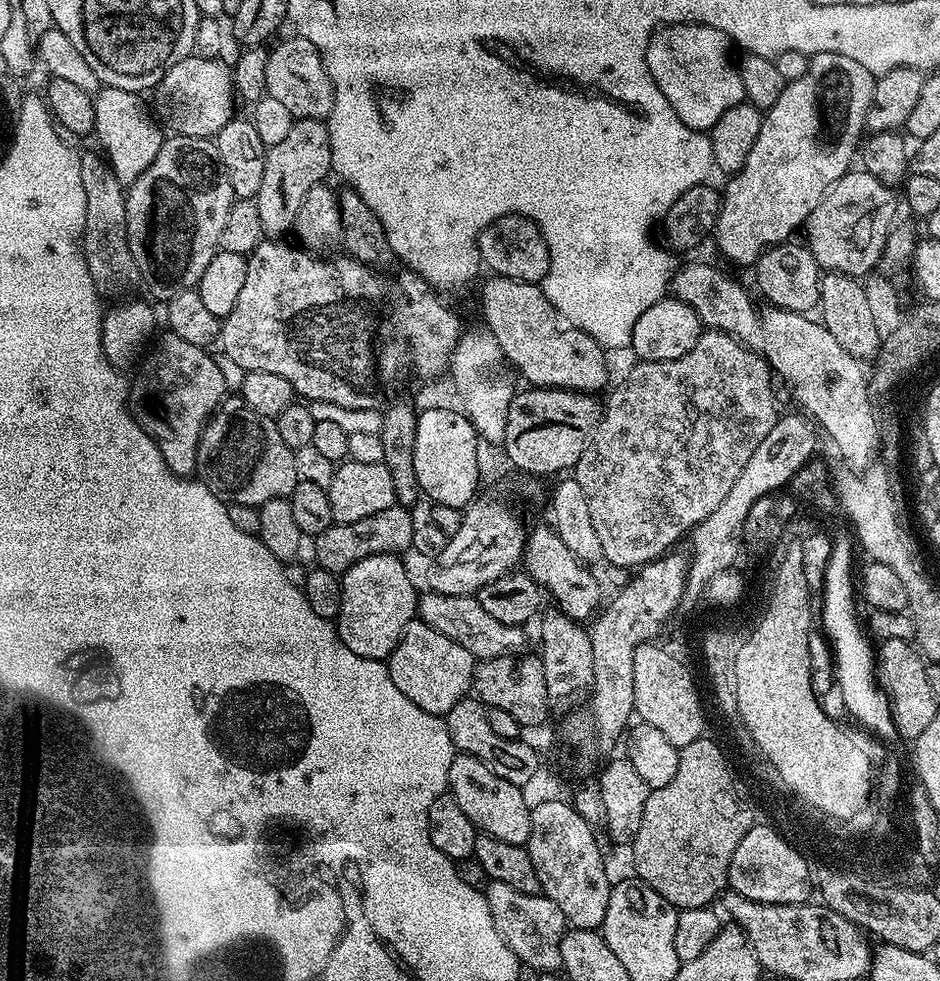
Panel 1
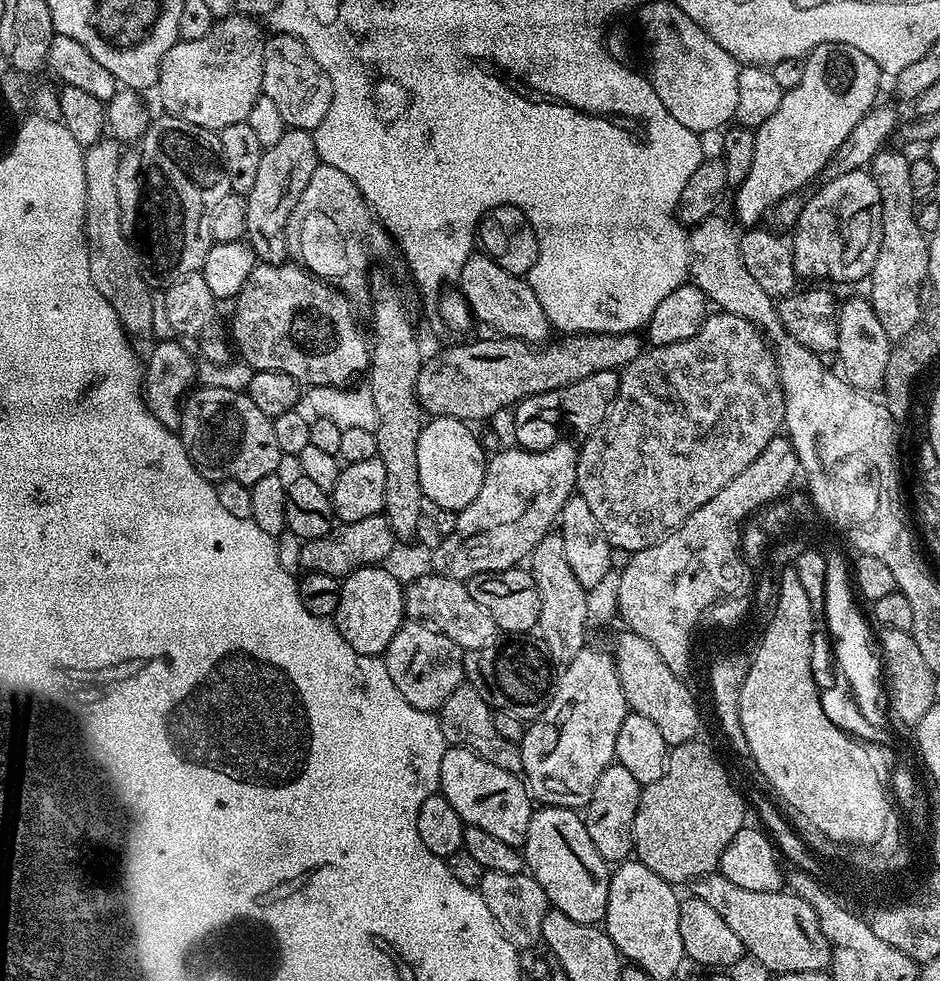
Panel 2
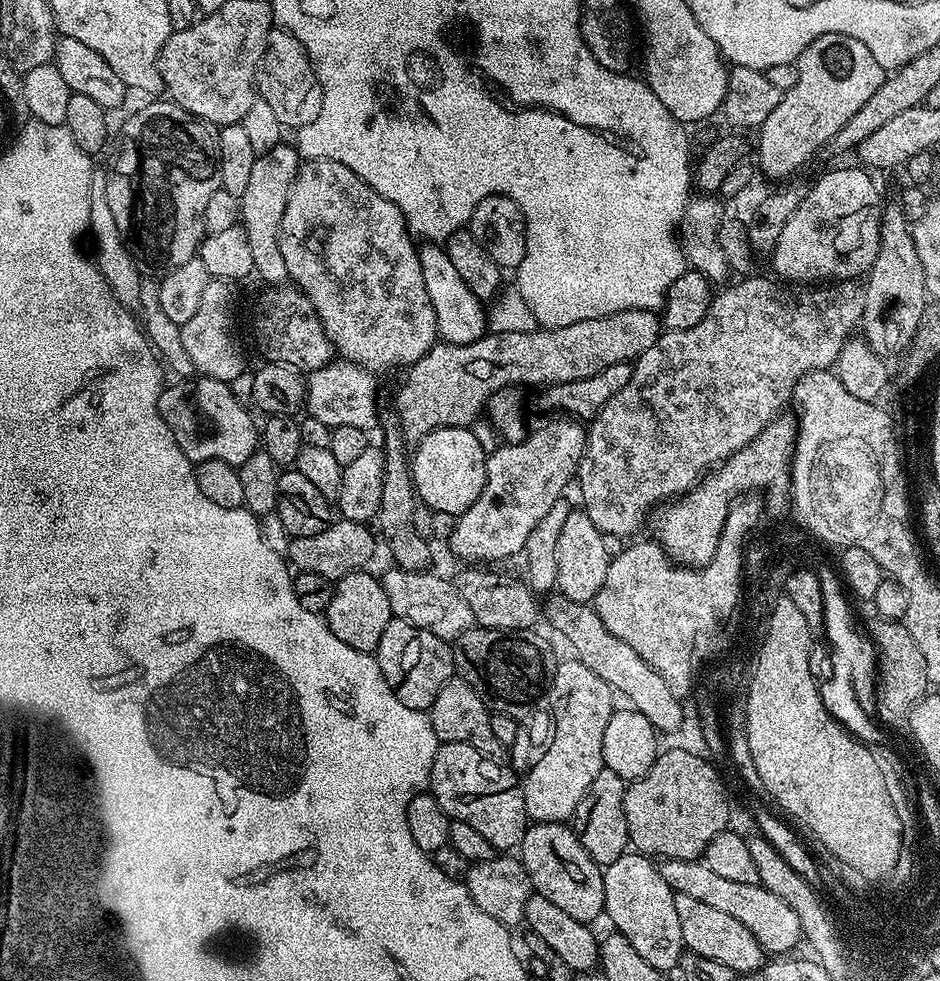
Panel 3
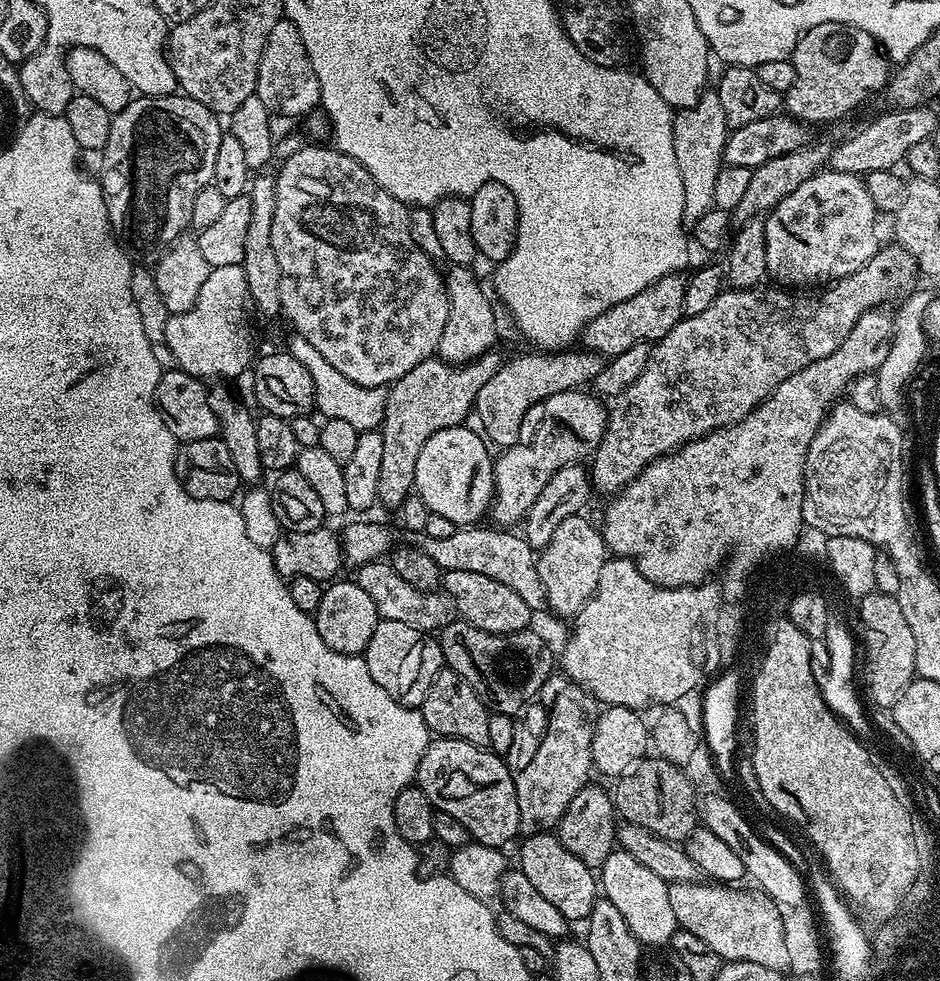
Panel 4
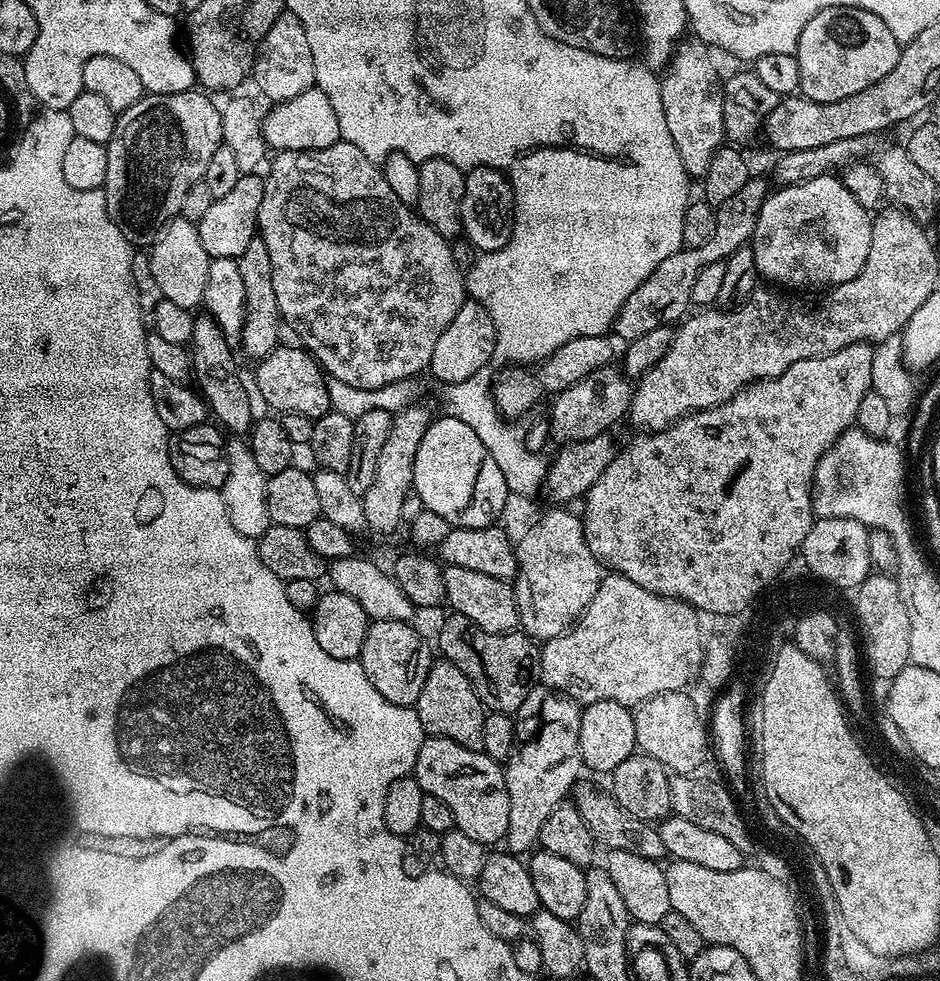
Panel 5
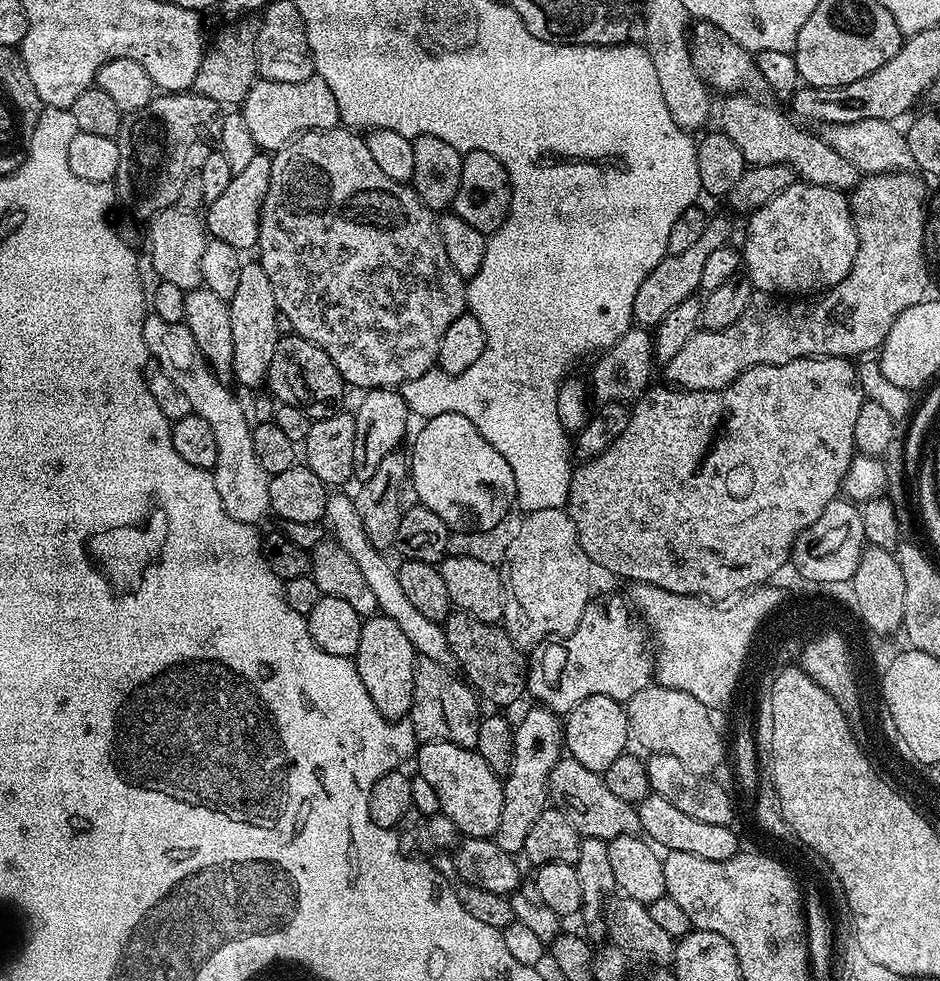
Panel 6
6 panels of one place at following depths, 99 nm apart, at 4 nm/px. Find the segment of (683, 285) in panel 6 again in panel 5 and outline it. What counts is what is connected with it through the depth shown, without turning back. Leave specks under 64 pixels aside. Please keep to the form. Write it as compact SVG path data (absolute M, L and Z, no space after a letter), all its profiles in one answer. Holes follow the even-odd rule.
M753 175L746 186L740 187L733 196L726 198L726 202L715 205L714 234L710 234L702 246L679 248L670 254L670 258L665 258L658 262L658 266L654 266L650 278L646 278L642 286L638 286L638 290L634 290L634 294L630 294L630 298L626 298L618 310L614 332L621 336L621 341L637 340L642 338L642 334L650 334L650 330L667 328L685 319L692 304L694 281L698 274L702 274L704 267L711 266L713 262L728 260L734 250L745 247L751 241L754 226L758 226L758 214L762 210L764 199L770 194L769 181L765 180Z

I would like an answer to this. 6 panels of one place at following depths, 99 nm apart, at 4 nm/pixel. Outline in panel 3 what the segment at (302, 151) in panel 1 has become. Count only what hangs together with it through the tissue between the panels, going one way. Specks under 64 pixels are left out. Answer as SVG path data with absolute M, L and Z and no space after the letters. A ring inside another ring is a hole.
M281 142L274 150L266 150L257 155L250 173L246 194L239 196L239 223L246 230L246 242L250 242L250 254L254 257L253 273L261 276L268 286L280 286L288 280L286 262L282 259L282 246L278 246L282 214L286 214L286 202L290 198L290 190L294 178L298 174L302 157L291 143Z

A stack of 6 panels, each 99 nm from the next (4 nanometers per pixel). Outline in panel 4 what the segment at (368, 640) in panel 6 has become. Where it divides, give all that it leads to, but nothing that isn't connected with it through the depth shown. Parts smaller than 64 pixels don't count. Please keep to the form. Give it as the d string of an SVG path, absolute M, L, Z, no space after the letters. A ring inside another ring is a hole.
M382 620L374 626L374 635L362 653L370 678L390 694L404 708L419 709L423 704L434 678L445 667L440 641L435 635L406 626L406 622Z

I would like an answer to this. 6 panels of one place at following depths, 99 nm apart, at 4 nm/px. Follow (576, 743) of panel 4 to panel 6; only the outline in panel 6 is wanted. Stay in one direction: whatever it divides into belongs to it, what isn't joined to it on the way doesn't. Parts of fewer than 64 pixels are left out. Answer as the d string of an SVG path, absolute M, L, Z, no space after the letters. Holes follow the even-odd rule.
M543 706L532 709L521 718L514 728L514 758L512 768L503 777L504 797L502 798L502 818L494 837L496 844L506 850L506 854L519 857L526 846L526 834L534 826L538 814L549 803L548 775L562 758L564 747L564 725L561 717Z

